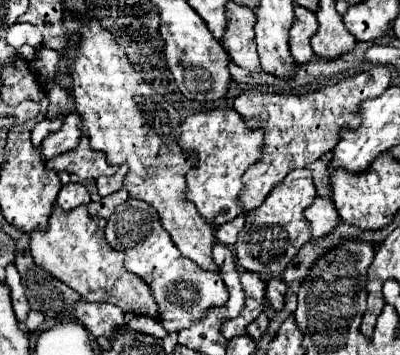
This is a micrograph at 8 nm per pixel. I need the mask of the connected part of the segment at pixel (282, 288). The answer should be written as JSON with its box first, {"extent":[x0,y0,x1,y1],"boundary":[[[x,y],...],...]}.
{"extent":[266,280,288,312],"boundary":[[[270,280],[268,288],[266,288],[266,298],[272,304],[272,308],[276,312],[280,312],[284,308],[284,296],[288,292],[288,284],[282,280]]]}

